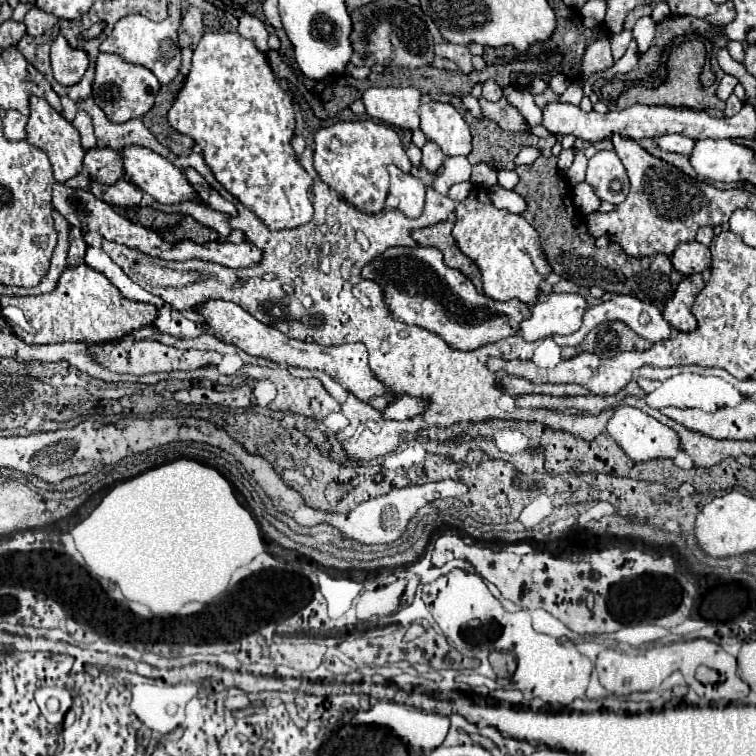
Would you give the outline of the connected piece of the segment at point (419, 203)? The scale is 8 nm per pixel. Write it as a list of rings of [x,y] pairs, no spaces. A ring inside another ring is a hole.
[[[389,166],[391,176],[391,188],[389,192],[399,198],[399,210],[407,218],[417,218],[423,212],[423,200],[425,200],[425,186],[413,176],[401,172],[397,166]]]

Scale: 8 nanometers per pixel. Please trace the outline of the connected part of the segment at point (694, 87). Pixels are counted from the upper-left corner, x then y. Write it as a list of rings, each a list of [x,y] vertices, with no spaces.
[[[687,40],[687,42],[681,42],[671,54],[669,54],[669,78],[659,86],[659,88],[645,88],[641,84],[633,84],[629,86],[621,98],[617,100],[617,108],[619,110],[625,110],[633,104],[645,104],[645,106],[685,106],[685,108],[693,108],[693,110],[707,110],[707,108],[713,108],[713,110],[725,110],[725,102],[719,100],[715,96],[715,88],[707,88],[703,90],[701,84],[699,84],[699,74],[701,74],[701,68],[705,64],[705,46],[703,42],[699,40]]]

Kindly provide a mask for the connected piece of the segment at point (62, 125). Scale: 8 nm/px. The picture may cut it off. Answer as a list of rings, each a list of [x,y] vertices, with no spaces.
[[[37,96],[31,98],[31,114],[29,114],[29,124],[27,124],[27,142],[31,146],[37,146],[39,150],[43,150],[49,156],[57,182],[67,182],[69,178],[73,178],[81,172],[85,150],[81,148],[79,132],[73,128],[71,122],[67,122],[43,98],[37,98]]]

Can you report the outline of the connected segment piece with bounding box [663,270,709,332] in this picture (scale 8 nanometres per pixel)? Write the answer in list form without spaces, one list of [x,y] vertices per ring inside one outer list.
[[[709,270],[701,274],[691,274],[679,284],[675,296],[665,304],[663,310],[663,318],[669,322],[671,328],[679,332],[691,332],[697,328],[697,320],[691,314],[691,306],[695,302],[695,296],[707,284],[707,280],[709,280]]]

